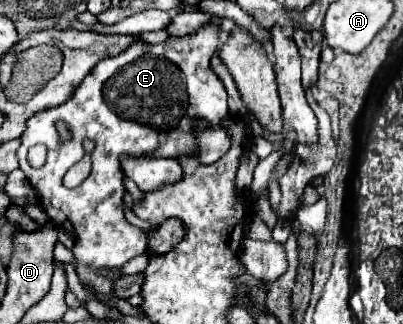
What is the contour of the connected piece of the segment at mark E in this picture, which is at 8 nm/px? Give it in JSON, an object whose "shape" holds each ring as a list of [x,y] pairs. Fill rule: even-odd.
{"shape":[[[214,16],[210,26],[200,28],[192,36],[176,38],[172,36],[164,44],[146,44],[146,42],[136,42],[122,54],[114,58],[104,58],[96,64],[96,68],[86,76],[86,80],[78,86],[78,90],[72,94],[70,100],[64,104],[38,112],[28,120],[28,128],[22,134],[22,146],[18,150],[18,160],[20,160],[20,170],[26,174],[30,180],[30,186],[38,190],[42,198],[50,202],[54,210],[58,210],[66,222],[68,222],[68,232],[74,238],[74,248],[72,254],[76,258],[76,274],[80,282],[94,292],[94,296],[106,304],[108,308],[114,308],[118,302],[114,282],[122,278],[122,266],[140,256],[146,254],[148,250],[148,234],[136,226],[132,226],[126,216],[124,216],[124,174],[120,166],[122,156],[144,156],[144,158],[186,158],[194,156],[202,164],[212,164],[216,162],[228,148],[230,148],[230,134],[224,128],[224,124],[230,120],[228,104],[226,104],[226,90],[220,78],[212,72],[210,68],[210,58],[216,52],[218,46],[218,28],[220,18]],[[206,120],[206,128],[198,128],[198,122]],[[56,122],[64,122],[70,130],[70,140],[66,144],[60,144],[58,132],[56,132]],[[44,144],[48,148],[46,154],[46,164],[42,168],[34,168],[28,164],[28,148]],[[84,154],[90,154],[92,158],[92,172],[90,178],[86,178],[80,186],[76,188],[66,188],[62,184],[64,174],[68,168],[72,168],[76,162],[84,158]]]}

